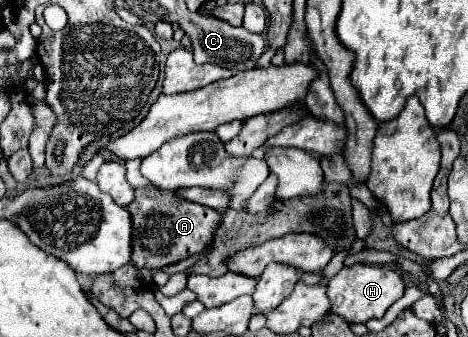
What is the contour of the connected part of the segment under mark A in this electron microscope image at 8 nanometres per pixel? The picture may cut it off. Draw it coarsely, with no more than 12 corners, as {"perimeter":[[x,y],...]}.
{"perimeter":[[135,189],[133,263],[153,271],[201,253],[221,215]]}

